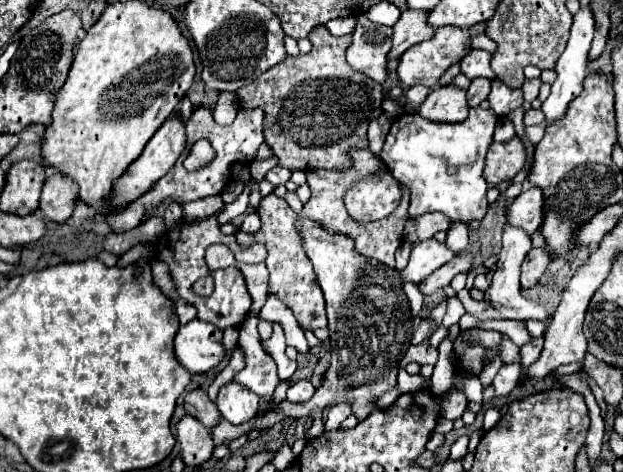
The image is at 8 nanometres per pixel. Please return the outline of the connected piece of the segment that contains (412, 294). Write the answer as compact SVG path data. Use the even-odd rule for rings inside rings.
M404 282L404 294L406 294L408 302L410 302L412 318L416 318L416 316L420 314L420 310L422 310L422 304L424 304L424 296L420 294L418 286L416 286L416 284L412 284L412 282Z

